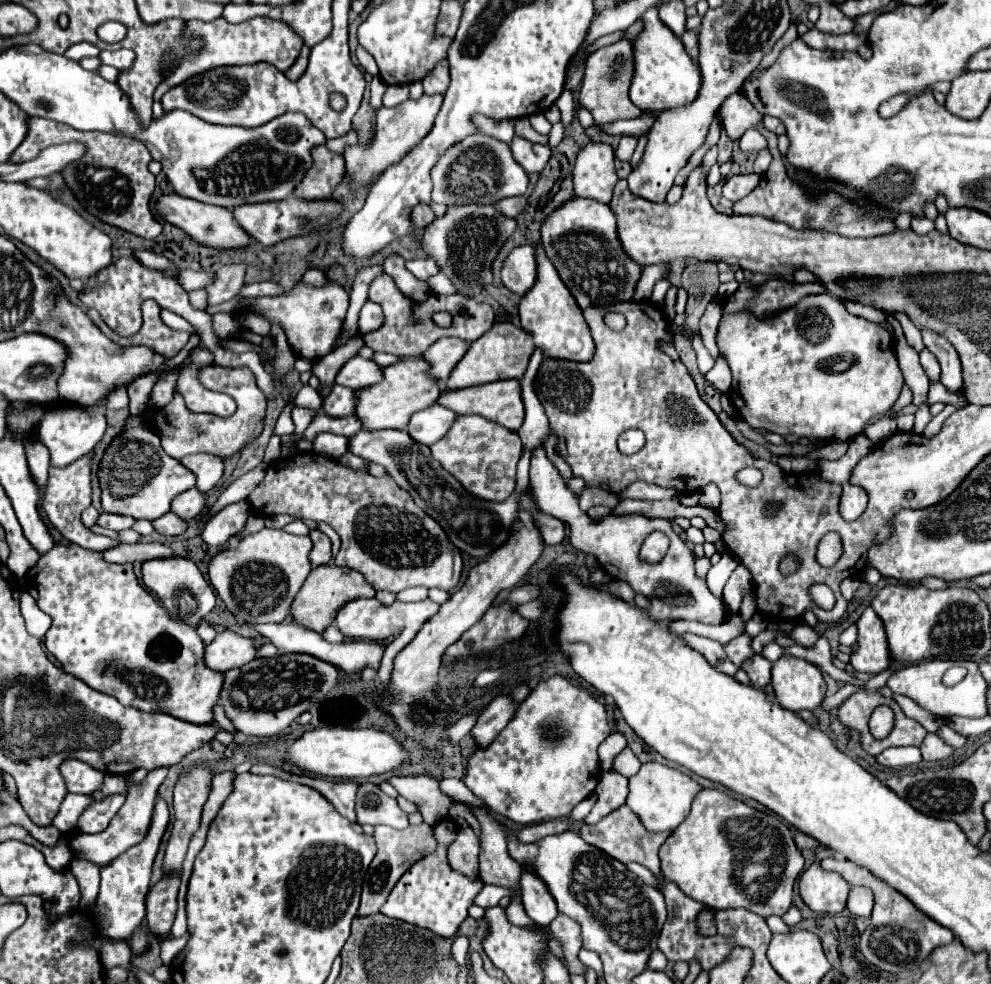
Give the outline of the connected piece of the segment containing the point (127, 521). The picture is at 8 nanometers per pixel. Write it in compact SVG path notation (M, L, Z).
M102 512L102 514L100 514L100 518L98 518L98 524L100 524L100 526L104 526L104 528L110 528L110 530L124 530L124 528L130 528L130 526L134 524L134 518Z

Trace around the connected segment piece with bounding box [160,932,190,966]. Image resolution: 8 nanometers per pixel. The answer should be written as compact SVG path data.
M188 932L178 939L168 939L160 944L160 957L164 965L171 965L172 961L186 946L190 935Z

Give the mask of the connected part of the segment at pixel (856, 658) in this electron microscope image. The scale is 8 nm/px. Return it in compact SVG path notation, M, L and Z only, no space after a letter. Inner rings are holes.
M866 608L856 626L858 626L858 642L854 644L850 666L866 674L884 672L892 662L892 654L886 642L886 630L882 626L880 616L872 608Z

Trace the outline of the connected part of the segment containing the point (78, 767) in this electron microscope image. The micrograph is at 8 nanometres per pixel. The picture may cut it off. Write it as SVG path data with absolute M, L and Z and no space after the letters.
M68 758L60 764L60 774L66 782L68 792L76 792L76 794L84 794L84 796L92 796L94 792L98 792L102 788L104 776L102 772L94 770L90 764L76 760L76 758Z

